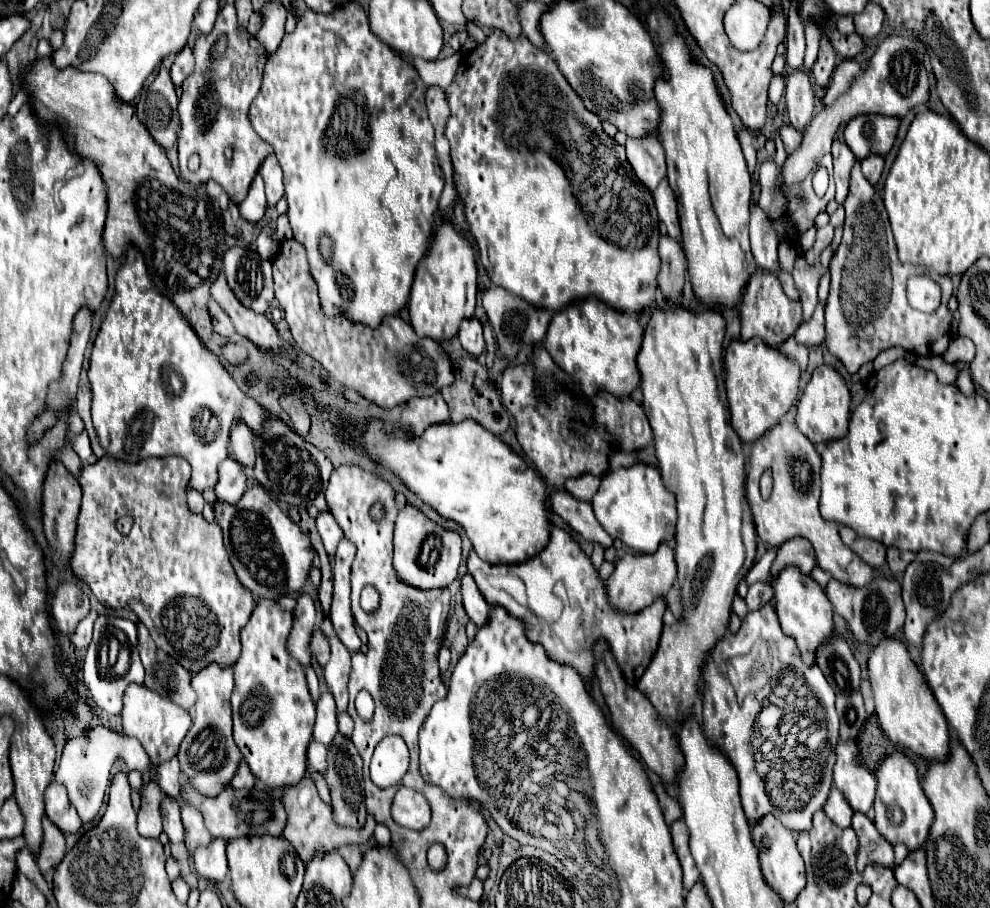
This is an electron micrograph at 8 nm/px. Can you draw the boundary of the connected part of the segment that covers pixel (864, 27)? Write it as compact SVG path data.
M870 2L860 16L854 16L856 32L862 38L878 36L880 30L882 30L882 24L884 24L884 10L878 4L874 4L874 2Z

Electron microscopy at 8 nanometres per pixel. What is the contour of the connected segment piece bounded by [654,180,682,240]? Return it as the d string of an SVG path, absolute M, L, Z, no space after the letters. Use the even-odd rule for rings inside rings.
M668 180L660 182L658 190L654 192L654 204L658 210L660 220L666 224L668 234L676 240L682 238L682 228L680 228L680 214L678 214L678 198L674 190L670 188Z

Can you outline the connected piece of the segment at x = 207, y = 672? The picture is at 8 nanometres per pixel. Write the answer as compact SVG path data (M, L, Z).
M212 664L200 670L192 678L192 688L198 696L194 724L188 730L180 752L180 768L182 772L194 780L196 788L202 794L216 794L218 788L228 784L242 760L242 754L232 738L232 718L230 718L230 694L234 686L234 668Z

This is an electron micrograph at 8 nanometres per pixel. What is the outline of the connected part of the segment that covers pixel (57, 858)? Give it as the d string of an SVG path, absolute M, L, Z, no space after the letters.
M44 818L44 850L40 850L40 858L36 858L36 864L44 872L54 872L56 866L64 860L68 852L66 836L56 824L52 824L48 818Z

